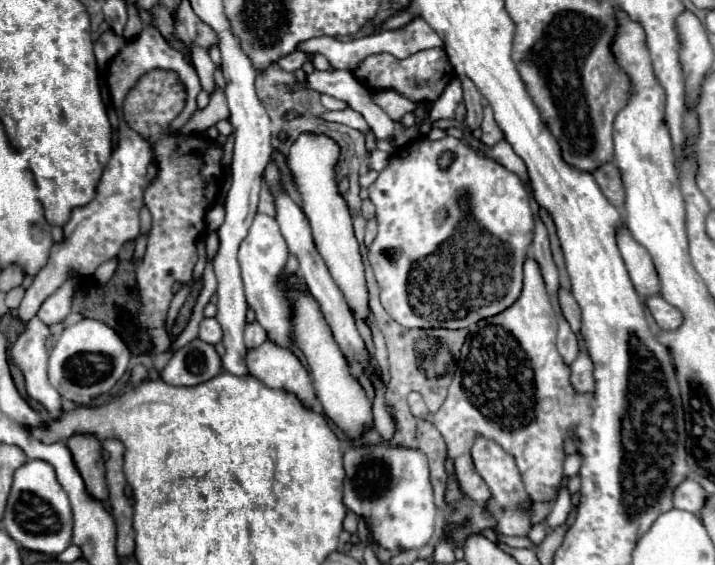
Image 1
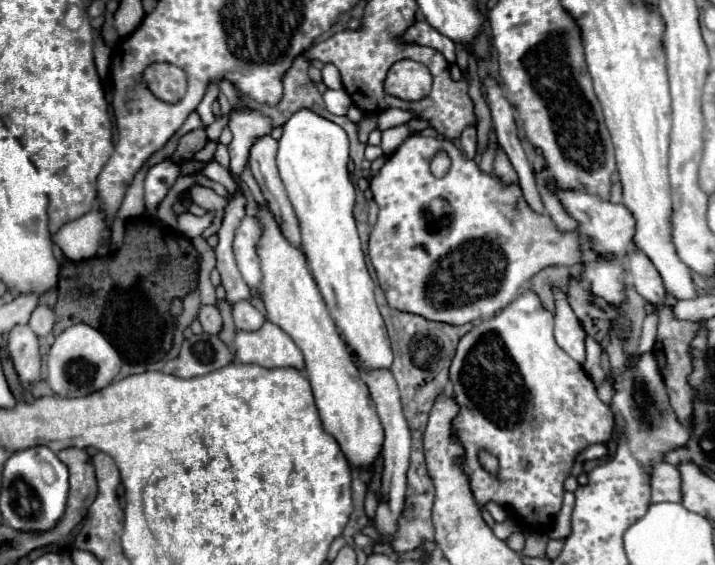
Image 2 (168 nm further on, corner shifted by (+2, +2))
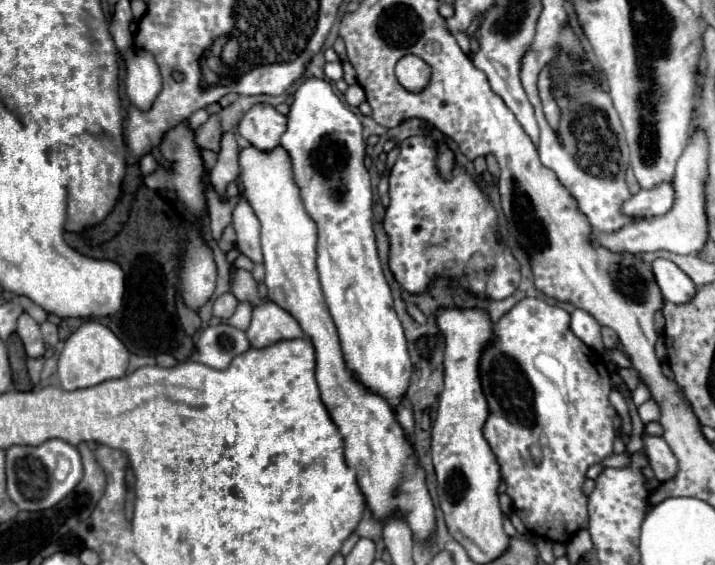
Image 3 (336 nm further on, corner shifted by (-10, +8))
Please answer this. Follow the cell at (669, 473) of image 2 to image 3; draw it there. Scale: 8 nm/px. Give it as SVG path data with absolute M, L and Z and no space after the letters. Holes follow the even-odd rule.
M644 435L642 437L644 447L646 447L646 457L650 459L650 467L660 483L670 481L678 473L678 459L674 457L672 449L666 445L662 437L652 437Z

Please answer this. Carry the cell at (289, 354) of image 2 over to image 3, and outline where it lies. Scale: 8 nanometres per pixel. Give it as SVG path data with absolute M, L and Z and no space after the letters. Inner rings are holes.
M266 301L264 305L260 305L252 311L252 323L250 323L246 335L248 335L250 347L254 347L254 349L264 349L278 341L306 337L304 331L300 329L300 325L296 323L296 319L272 301Z

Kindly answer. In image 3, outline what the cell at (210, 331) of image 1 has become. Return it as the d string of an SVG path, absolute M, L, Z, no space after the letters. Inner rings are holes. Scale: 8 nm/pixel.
M224 293L214 301L214 315L220 319L228 319L232 317L236 305L238 305L238 299L232 293Z

